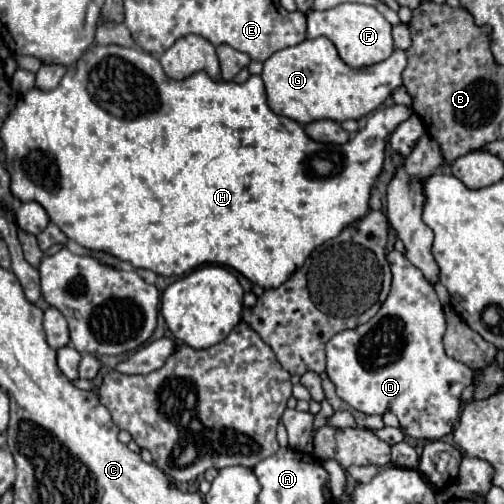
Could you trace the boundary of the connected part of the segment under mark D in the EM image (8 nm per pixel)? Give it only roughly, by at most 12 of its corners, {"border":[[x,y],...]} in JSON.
{"border":[[398,251],[368,323],[328,341],[338,397],[452,433],[474,371],[444,353],[432,283]]}

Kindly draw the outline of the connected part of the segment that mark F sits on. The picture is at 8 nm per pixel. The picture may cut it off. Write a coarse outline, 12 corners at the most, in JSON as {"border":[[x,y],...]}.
{"border":[[370,5],[308,13],[308,39],[328,37],[352,69],[394,51],[392,25]]}

